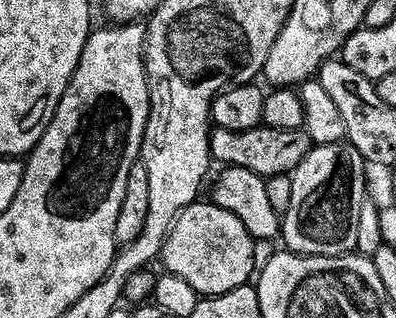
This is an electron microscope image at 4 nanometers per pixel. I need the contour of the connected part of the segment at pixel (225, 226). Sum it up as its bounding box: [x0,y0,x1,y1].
[160,201,254,297]

